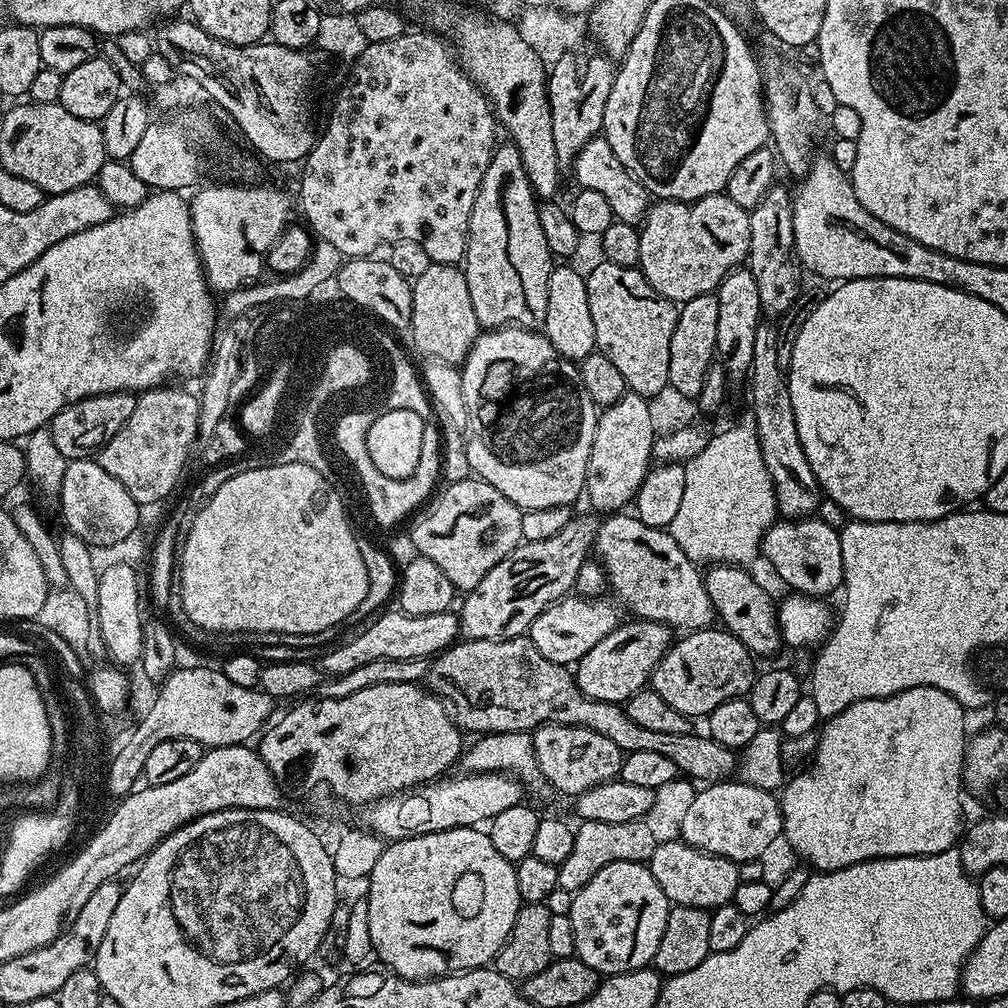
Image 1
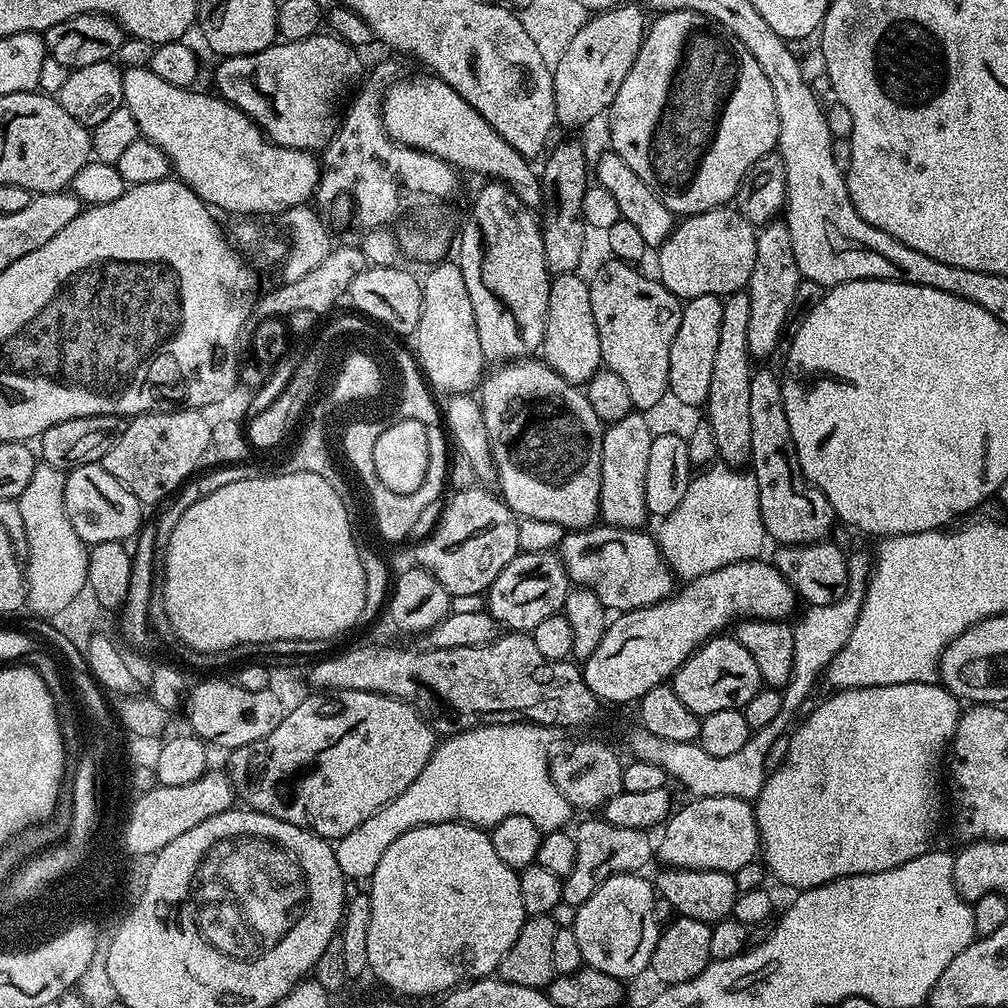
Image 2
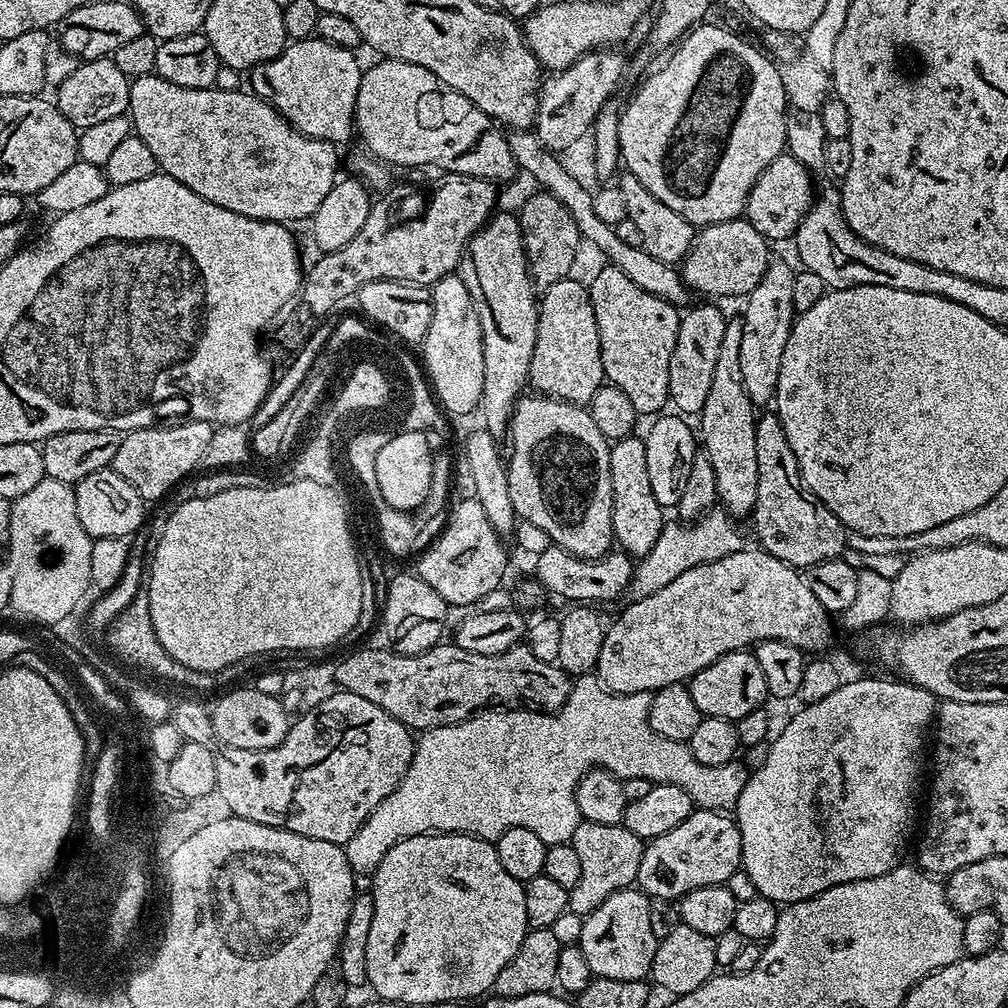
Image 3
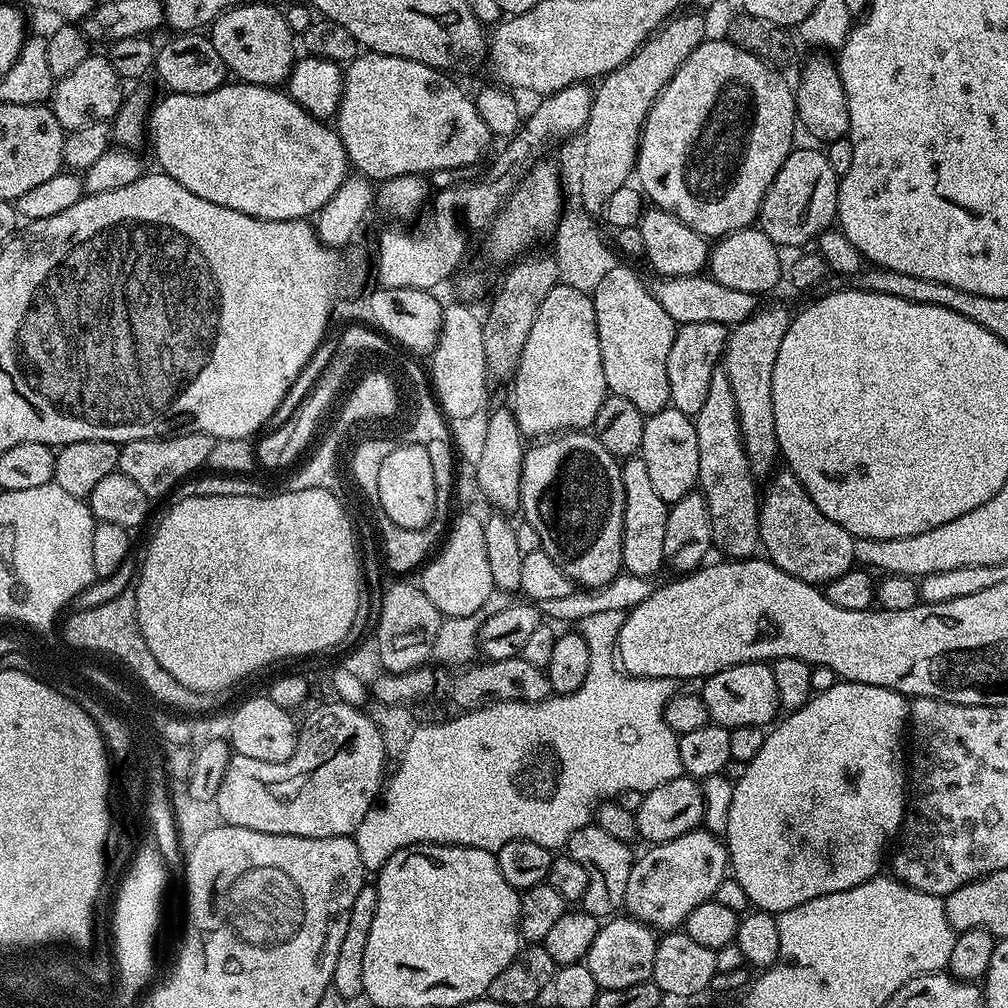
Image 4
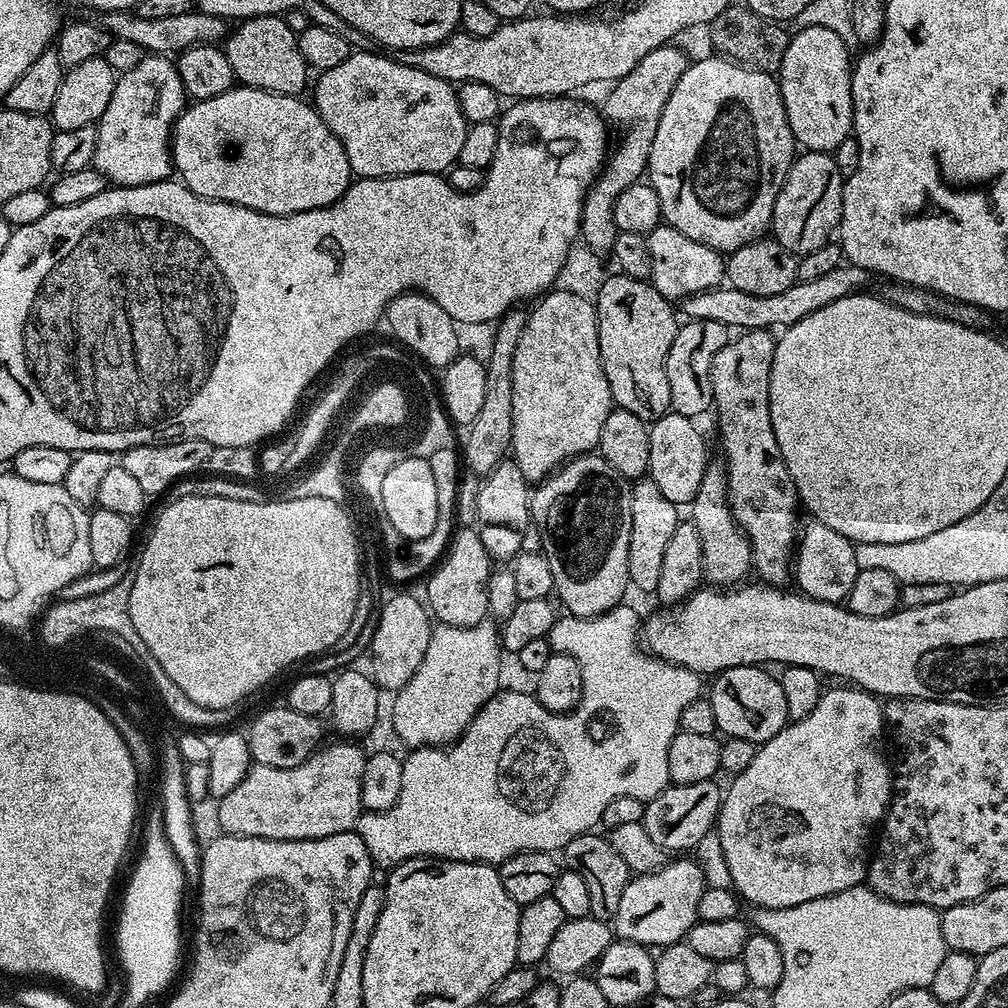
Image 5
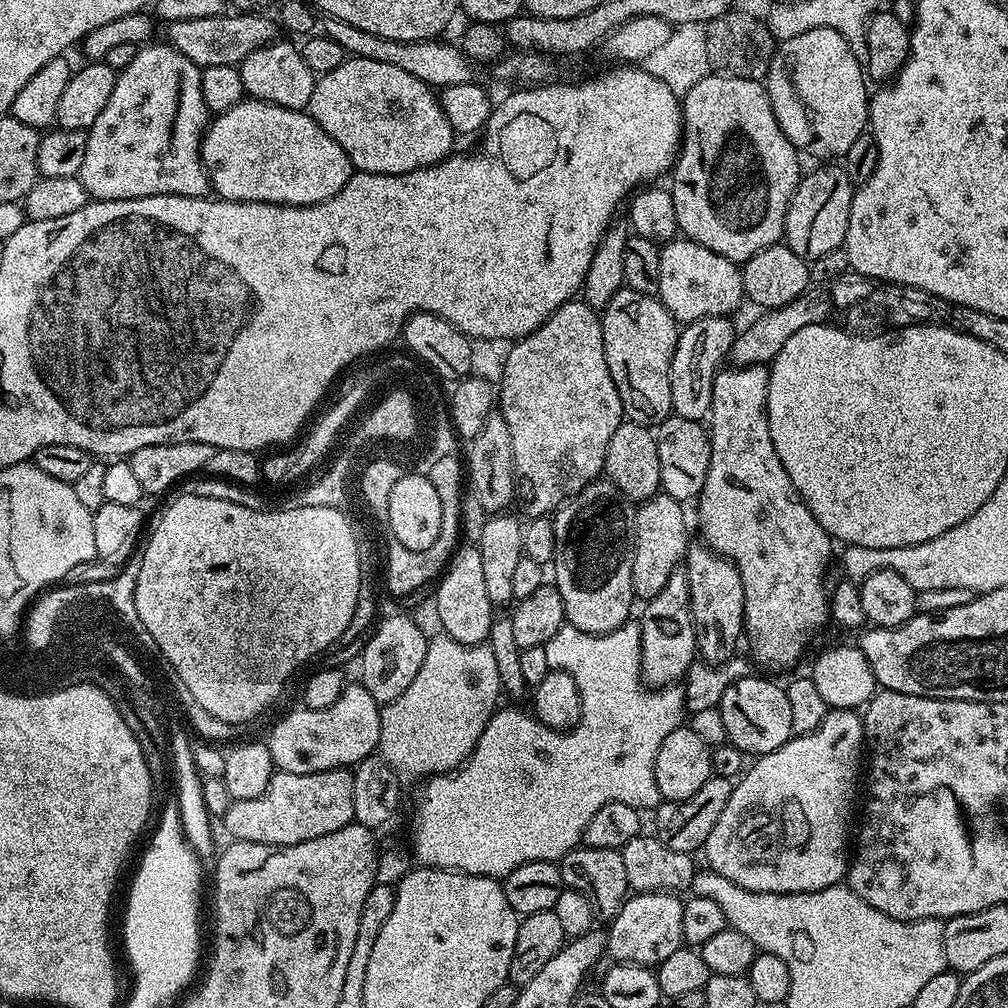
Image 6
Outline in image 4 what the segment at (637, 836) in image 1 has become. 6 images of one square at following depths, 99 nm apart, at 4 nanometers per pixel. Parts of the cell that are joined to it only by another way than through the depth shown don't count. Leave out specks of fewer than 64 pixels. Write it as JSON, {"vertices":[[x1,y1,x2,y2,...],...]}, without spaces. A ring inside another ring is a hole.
{"vertices":[[593,822,582,830,578,830,568,840,567,855,573,856,586,869,590,878,586,885,586,894,582,901,583,911,597,918,611,918,624,908,626,898,626,882,630,882,630,870,634,863,634,855,625,841,606,834,600,825]]}

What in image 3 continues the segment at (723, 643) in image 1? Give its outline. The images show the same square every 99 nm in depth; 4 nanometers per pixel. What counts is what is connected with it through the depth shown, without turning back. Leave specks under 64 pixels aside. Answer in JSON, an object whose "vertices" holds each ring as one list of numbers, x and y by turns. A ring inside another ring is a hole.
{"vertices":[[748,650,728,652,720,656,718,662,706,666,706,670,698,670,698,674,688,684,688,689,704,717,713,716,733,722,750,714,750,710,761,707,769,699,762,666,758,666,758,658]]}

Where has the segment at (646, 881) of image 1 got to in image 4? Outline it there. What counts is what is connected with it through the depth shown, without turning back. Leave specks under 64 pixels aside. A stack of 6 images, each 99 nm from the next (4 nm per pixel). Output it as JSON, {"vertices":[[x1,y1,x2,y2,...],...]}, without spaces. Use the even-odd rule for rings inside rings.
{"vertices":[[617,914,605,919,599,925,594,942,590,943,586,957,590,974,594,974,596,983,601,988,614,990,622,990,643,980,651,980,657,939,657,933,653,929,627,914]]}

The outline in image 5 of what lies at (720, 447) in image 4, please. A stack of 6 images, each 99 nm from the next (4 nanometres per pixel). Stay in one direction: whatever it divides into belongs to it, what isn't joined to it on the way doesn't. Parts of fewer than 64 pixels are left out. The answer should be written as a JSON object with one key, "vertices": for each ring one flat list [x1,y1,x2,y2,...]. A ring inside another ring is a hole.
{"vertices":[[709,462,690,505,691,524,702,538,702,566,704,580,712,586,739,586,749,579,753,571,752,547,746,534,738,526,728,505,728,470,720,462],[749,572,749,576,748,576]]}

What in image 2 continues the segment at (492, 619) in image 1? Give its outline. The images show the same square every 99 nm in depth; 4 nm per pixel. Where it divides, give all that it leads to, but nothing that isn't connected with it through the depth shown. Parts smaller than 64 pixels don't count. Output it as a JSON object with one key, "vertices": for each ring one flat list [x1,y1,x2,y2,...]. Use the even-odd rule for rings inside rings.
{"vertices":[[519,551,488,588,486,611,505,629,531,633,538,622,546,622,563,609,569,591,568,571,556,552]]}

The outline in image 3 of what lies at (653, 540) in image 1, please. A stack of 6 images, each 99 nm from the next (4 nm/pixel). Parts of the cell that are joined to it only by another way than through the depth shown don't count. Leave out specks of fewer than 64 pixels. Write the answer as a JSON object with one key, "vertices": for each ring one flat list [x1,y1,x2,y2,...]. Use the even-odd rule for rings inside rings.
{"vertices":[[555,545,535,557,534,564,537,583,551,595,553,592,564,600,572,600,568,602,596,602,592,600,616,600,620,595,623,597,634,569,633,557,627,552,609,550,605,556,599,556,596,560,583,560]]}

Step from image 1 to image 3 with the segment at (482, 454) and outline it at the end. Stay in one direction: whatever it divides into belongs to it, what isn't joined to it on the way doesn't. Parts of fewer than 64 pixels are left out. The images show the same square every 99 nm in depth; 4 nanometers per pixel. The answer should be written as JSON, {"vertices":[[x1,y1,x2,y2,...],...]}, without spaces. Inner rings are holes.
{"vertices":[[521,395,520,399,516,401,506,433,506,441,508,440,508,454,506,450,508,489,510,490,510,502,514,502,517,517,526,522,534,522,534,526,546,530,553,545,578,558,596,560,599,556,605,556,614,544,612,539,612,491,610,490,610,442,604,437,602,430,598,430,598,426,594,426,594,418,588,412,587,407,571,404,565,400,555,400,552,396,528,395]]}

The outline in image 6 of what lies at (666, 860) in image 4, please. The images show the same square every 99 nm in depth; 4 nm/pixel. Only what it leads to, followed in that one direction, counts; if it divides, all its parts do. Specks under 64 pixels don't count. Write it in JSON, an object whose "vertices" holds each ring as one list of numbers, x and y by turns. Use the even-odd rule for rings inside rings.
{"vertices":[[642,892,629,895,618,914,611,917,606,931,608,935,607,955,616,962,658,966,684,944,682,914,684,900,670,892]]}

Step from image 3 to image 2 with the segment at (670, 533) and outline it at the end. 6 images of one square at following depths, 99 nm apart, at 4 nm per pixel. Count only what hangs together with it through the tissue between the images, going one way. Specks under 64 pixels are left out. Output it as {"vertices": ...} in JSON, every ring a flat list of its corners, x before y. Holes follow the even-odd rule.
{"vertices":[[716,462,699,471,688,484,682,502,659,523,661,526,656,532,656,537,660,552,673,571,673,575,679,579,681,577,681,581,687,582,702,577,703,574,712,573,734,562,759,559,763,553,761,551,764,542,768,540,768,535,762,522,757,480,751,471,744,470,740,473,732,468,735,467,724,462]]}

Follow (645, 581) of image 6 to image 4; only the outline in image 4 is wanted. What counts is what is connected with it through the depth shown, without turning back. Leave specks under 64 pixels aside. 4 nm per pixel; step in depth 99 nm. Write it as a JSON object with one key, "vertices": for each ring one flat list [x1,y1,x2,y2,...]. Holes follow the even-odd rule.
{"vertices":[[628,458,620,469,624,483,624,517,622,518,622,562,623,571,634,576,655,577,659,568,665,567,666,518,670,505,657,492,646,470,646,462,639,458]]}

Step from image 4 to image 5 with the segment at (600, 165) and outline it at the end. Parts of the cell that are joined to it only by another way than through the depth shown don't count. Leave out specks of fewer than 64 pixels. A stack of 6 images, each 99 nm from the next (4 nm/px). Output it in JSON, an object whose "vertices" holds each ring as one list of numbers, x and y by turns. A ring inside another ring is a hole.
{"vertices":[[679,46,656,48,630,74,615,81,604,100,602,115,605,121,617,124,624,133,620,136,620,145,609,151,604,167,588,189,582,218,580,219,580,236,582,244,595,252,599,257,609,255,614,246,617,230,614,226,614,202,622,190,641,183,648,170,648,155,654,142,654,134,658,130,658,122,674,86,678,86,678,78,688,69,690,56]]}

